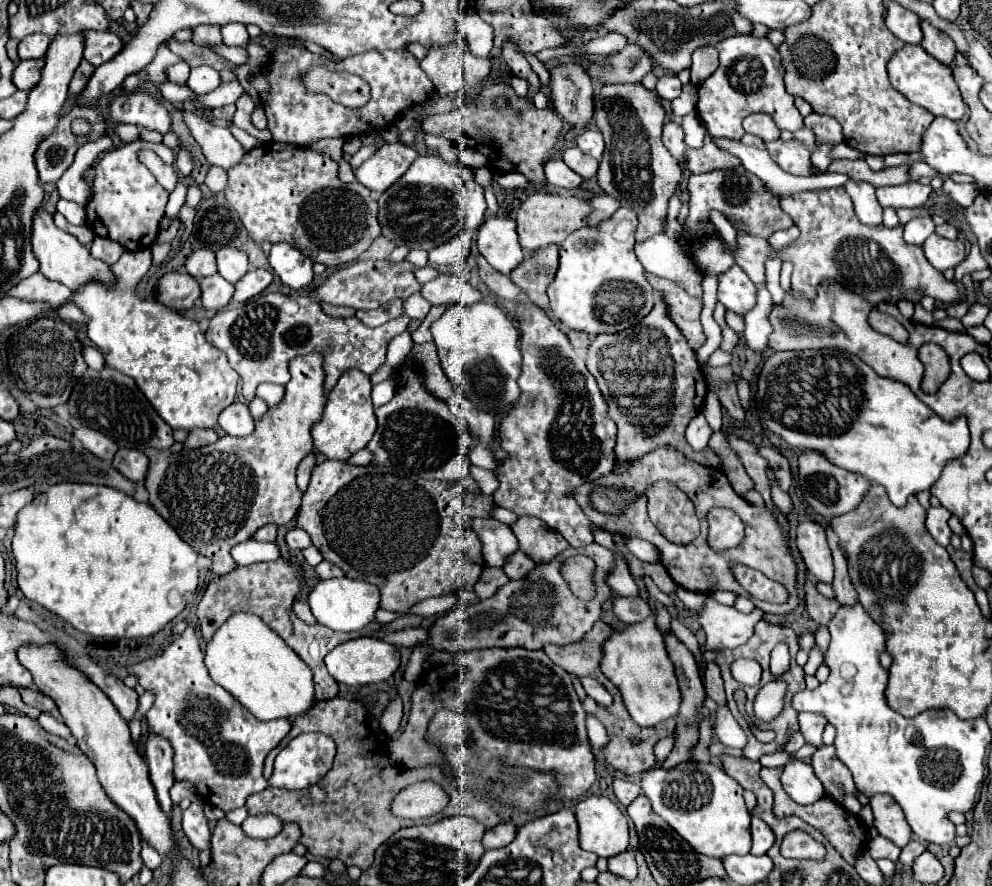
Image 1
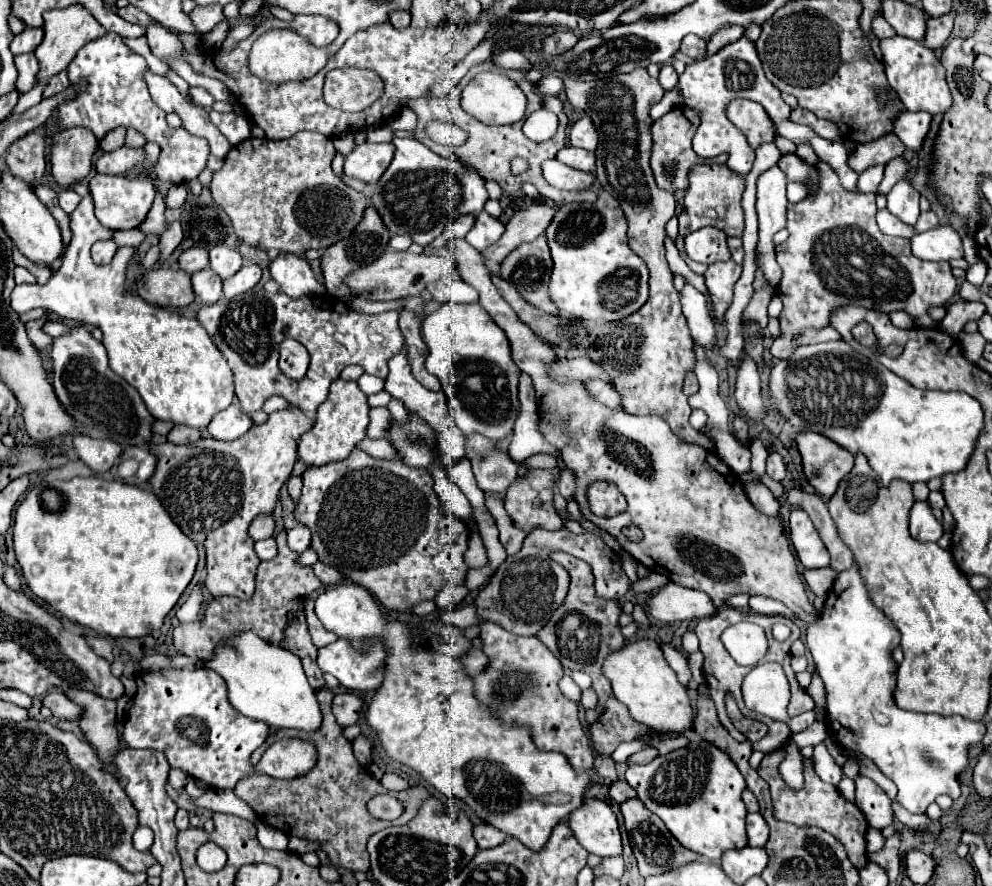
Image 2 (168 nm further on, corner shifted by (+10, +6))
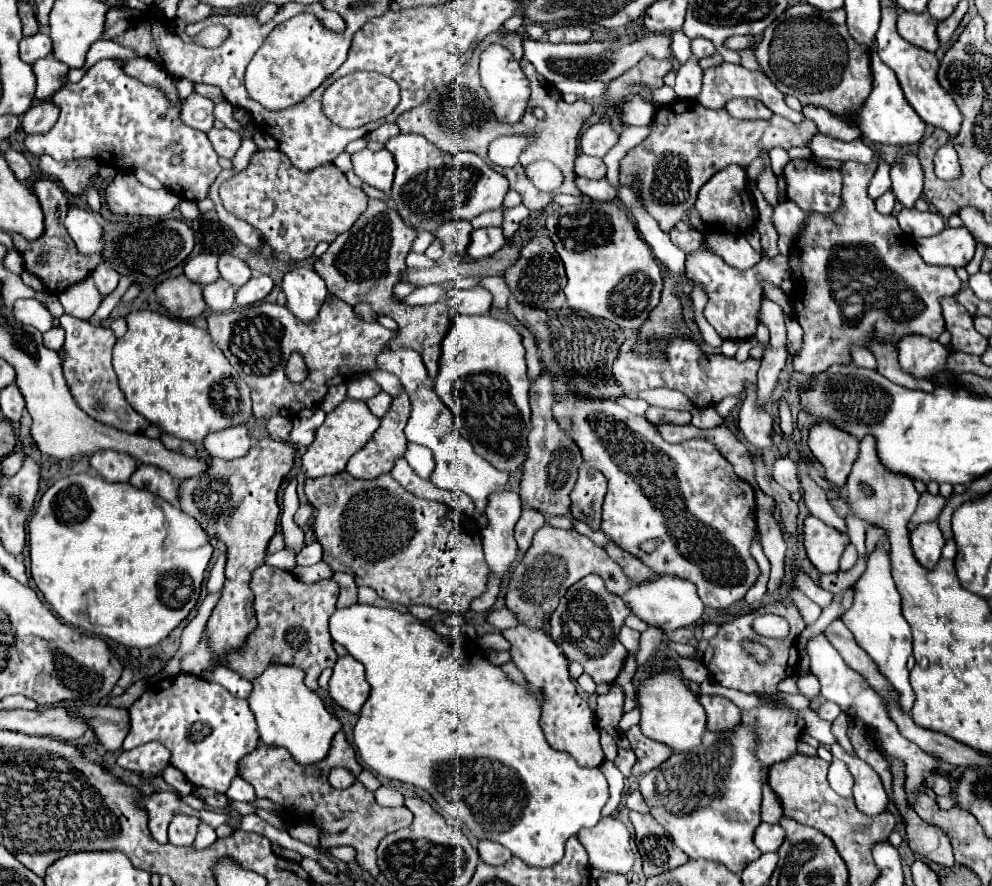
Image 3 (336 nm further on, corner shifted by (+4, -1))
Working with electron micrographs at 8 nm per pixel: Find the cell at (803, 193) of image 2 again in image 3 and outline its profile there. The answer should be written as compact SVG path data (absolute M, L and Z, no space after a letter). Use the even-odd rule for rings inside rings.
M788 200L784 204L778 204L772 214L772 224L778 234L786 234L790 240L796 240L800 236L800 232L804 230L804 220L806 214L800 212L800 208Z

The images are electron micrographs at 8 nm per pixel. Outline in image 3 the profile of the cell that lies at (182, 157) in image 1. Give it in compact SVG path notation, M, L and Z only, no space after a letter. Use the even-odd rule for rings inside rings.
M118 60L96 62L80 82L66 84L52 96L52 104L60 108L58 122L46 134L26 134L24 146L34 156L52 156L54 160L74 160L74 158L96 158L104 166L112 166L122 172L132 172L132 168L142 168L154 174L166 188L184 200L204 200L208 196L210 184L220 174L218 154L214 152L210 140L204 132L186 126L180 120L182 104L172 104L168 96L156 86L146 86L128 78L122 72Z

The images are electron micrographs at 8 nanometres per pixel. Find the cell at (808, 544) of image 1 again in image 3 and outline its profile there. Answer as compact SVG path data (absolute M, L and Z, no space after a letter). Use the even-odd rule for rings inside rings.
M816 516L804 520L804 548L812 564L822 572L838 572L838 560L844 548L850 544L846 532L840 532L824 524Z

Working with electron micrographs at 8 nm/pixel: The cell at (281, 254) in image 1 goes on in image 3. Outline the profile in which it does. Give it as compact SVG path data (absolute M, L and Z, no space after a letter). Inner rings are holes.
M296 268L284 276L282 290L286 294L288 310L300 322L312 322L320 306L326 300L326 284L324 280L310 268Z

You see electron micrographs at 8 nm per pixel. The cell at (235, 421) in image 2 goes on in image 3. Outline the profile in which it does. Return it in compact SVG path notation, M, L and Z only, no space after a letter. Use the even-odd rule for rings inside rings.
M236 426L230 430L220 430L220 432L208 434L204 438L204 448L210 458L222 458L222 460L240 458L250 450L248 428Z

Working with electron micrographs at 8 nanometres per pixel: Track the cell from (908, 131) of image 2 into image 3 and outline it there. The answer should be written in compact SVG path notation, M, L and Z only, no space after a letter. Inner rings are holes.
M876 52L872 54L872 72L874 72L874 90L872 90L870 98L862 104L862 108L854 120L856 126L860 128L862 136L874 144L902 144L902 146L916 144L922 138L926 124L904 98L896 74L880 60L880 56Z

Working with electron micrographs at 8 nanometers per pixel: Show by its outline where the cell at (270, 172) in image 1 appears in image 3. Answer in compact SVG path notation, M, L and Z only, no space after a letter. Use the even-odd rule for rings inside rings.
M258 150L246 170L220 186L220 198L230 214L240 220L244 218L262 232L262 238L272 252L282 252L290 256L290 260L306 260L312 256L318 242L332 242L356 222L356 218L366 210L368 202L364 190L350 186L346 176L334 164L324 164L312 172L302 172L296 170L296 166L292 166L288 156L280 150Z

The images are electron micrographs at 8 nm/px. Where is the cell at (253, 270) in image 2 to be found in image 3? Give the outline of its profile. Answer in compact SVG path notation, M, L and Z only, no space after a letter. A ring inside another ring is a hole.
M252 276L236 294L236 304L238 306L248 306L254 302L264 300L274 288L274 282L270 276Z

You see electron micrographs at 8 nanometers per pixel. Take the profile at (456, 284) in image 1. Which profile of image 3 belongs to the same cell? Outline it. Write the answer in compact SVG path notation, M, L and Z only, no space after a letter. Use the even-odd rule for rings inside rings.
M482 286L470 290L450 290L448 304L458 314L488 314L492 306L492 294Z

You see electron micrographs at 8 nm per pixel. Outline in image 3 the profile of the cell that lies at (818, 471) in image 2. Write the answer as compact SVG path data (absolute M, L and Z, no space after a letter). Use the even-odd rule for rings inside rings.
M830 420L810 426L808 446L816 460L826 468L826 480L844 486L858 454L856 436L840 430Z

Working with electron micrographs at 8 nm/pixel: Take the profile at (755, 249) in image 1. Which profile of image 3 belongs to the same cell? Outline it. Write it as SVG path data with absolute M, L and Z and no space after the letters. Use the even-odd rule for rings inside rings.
M878 160L872 166L846 162L842 208L832 218L808 214L806 228L794 244L790 266L798 282L794 282L790 302L804 330L804 344L792 364L800 374L814 376L834 364L850 364L850 348L868 348L872 338L894 346L908 334L938 340L944 332L940 298L960 292L954 268L928 266L916 252L914 240L900 230L898 220L876 212L866 192L876 166Z

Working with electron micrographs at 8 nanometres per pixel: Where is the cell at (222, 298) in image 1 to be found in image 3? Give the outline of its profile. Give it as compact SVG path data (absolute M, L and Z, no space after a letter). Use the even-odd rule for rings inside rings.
M218 278L216 282L204 288L204 300L214 312L230 310L234 306L234 298L236 298L236 290L222 278Z

